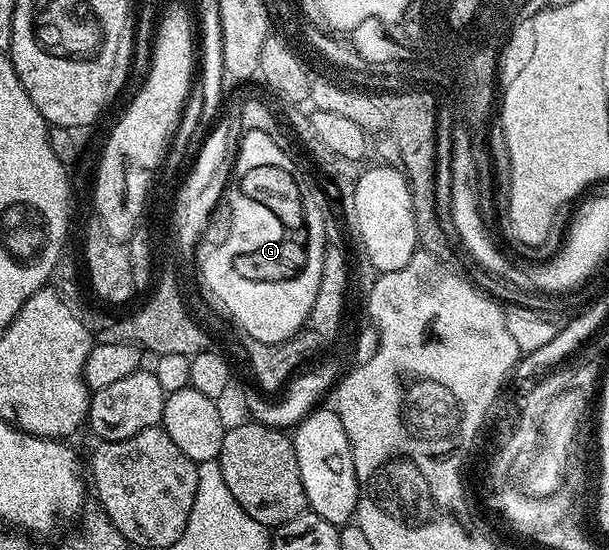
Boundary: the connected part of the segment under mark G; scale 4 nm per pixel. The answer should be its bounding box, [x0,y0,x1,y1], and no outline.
[201,134,323,342]

